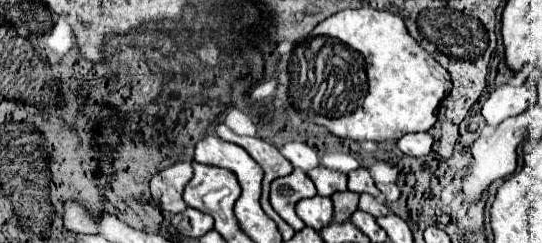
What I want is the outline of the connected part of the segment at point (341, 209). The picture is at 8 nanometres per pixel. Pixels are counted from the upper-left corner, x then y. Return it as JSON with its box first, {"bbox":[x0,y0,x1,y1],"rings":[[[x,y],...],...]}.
{"bbox":[331,190,359,222],"rings":[[[345,190],[341,194],[333,194],[331,200],[333,200],[333,222],[345,222],[357,210],[359,194]]]}

